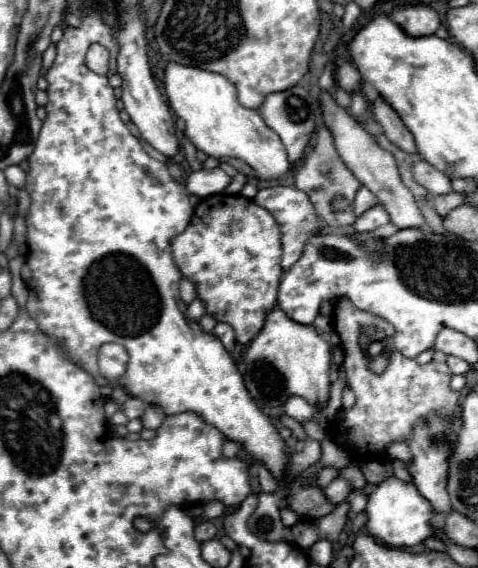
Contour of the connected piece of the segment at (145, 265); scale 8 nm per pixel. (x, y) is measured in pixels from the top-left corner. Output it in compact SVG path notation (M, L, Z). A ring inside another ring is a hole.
M82 16L82 26L80 28L66 28L64 30L64 36L62 40L58 42L56 46L56 60L52 64L52 68L46 72L46 80L48 80L48 104L46 104L46 120L42 124L42 130L40 130L40 138L36 142L36 148L34 152L30 154L30 172L26 176L26 188L28 188L28 194L30 194L30 210L28 214L24 216L24 222L26 222L26 230L28 230L28 238L26 238L26 244L28 244L28 266L32 268L32 280L28 282L28 288L30 288L30 296L28 296L28 302L26 302L26 310L30 316L36 318L38 326L42 328L42 332L46 332L48 336L52 334L58 342L64 342L70 358L74 362L80 362L82 368L86 368L94 380L104 386L104 384L110 384L110 386L122 386L126 392L130 392L132 396L140 398L140 400L146 400L150 404L158 404L162 406L164 414L178 414L178 412L184 412L184 410L192 410L192 412L198 412L204 416L204 420L212 426L216 426L226 438L230 440L236 440L236 442L242 442L244 448L248 450L250 456L258 458L278 480L282 480L284 476L284 466L286 466L286 460L288 460L288 454L284 452L284 440L278 436L276 428L272 426L270 418L266 418L260 408L254 404L254 400L250 398L248 390L244 388L244 380L240 376L240 372L236 370L236 364L234 360L230 358L230 354L224 350L224 346L220 344L218 338L214 338L212 334L206 334L200 330L198 322L186 322L186 316L184 316L184 306L182 302L178 300L178 284L182 280L180 276L180 270L174 266L174 260L172 260L172 252L168 250L168 240L176 234L180 234L190 218L192 218L192 204L190 204L190 196L184 188L182 182L176 182L172 178L172 174L168 172L168 166L156 158L152 158L144 148L142 148L142 142L128 130L128 126L120 120L120 114L118 114L118 108L116 108L116 96L114 96L114 90L112 86L108 84L108 78L112 74L116 74L116 54L118 54L118 46L114 42L112 36L106 36L106 22L100 18L100 16ZM92 44L102 44L108 52L110 52L110 70L106 76L100 76L96 72L92 72L84 58L86 58L86 50L92 46ZM106 342L118 342L122 344L126 350L128 350L128 368L124 372L124 376L116 378L116 380L104 380L104 376L98 372L98 366L96 366L96 354L100 350L102 344Z

